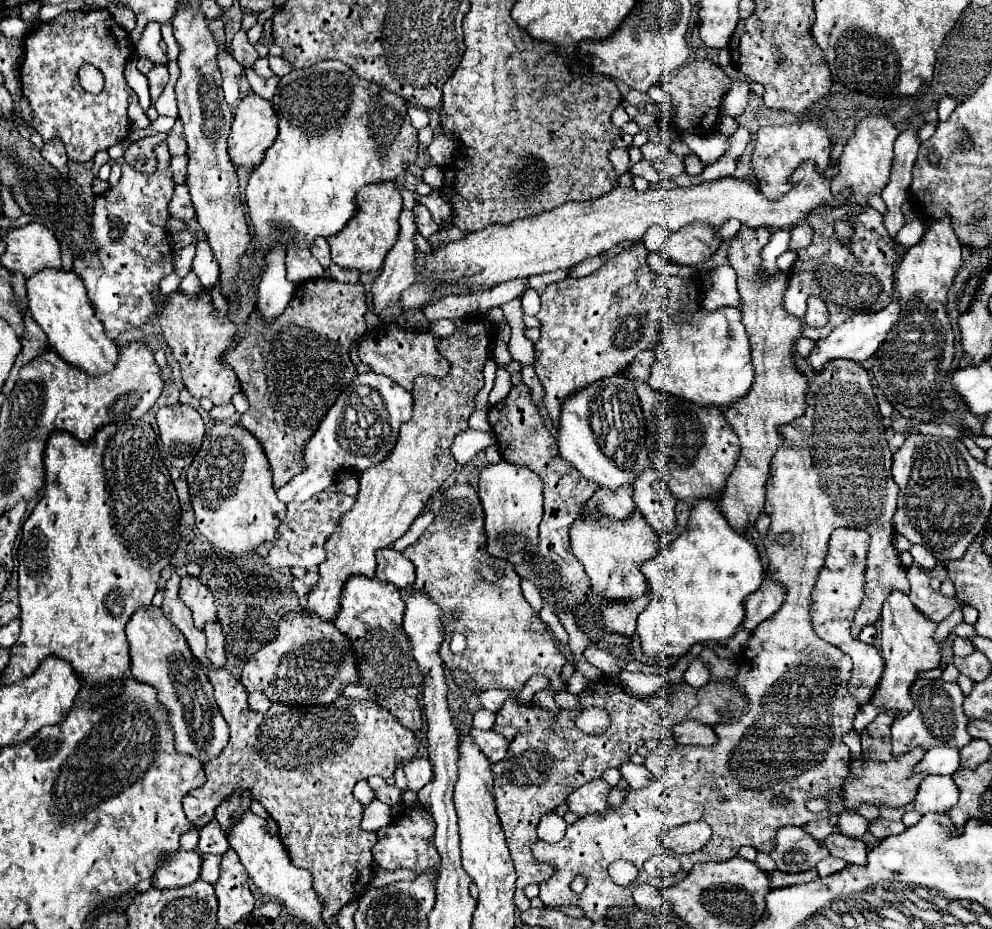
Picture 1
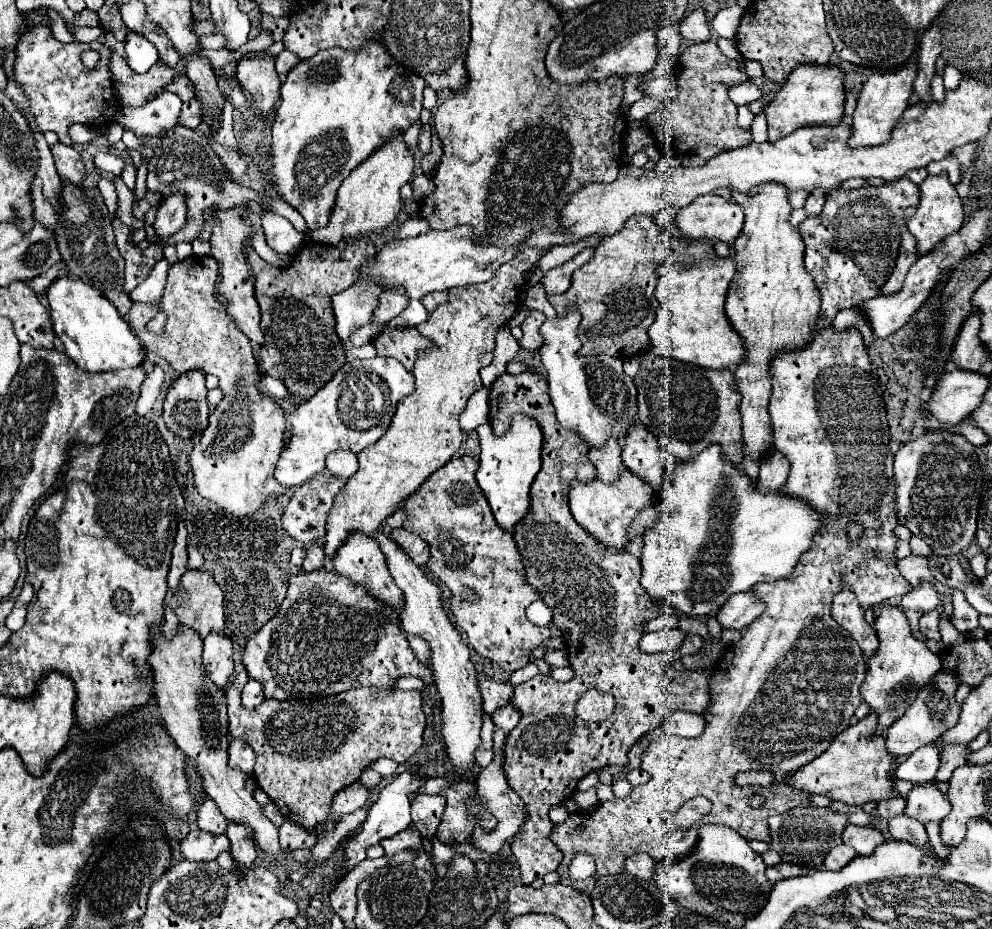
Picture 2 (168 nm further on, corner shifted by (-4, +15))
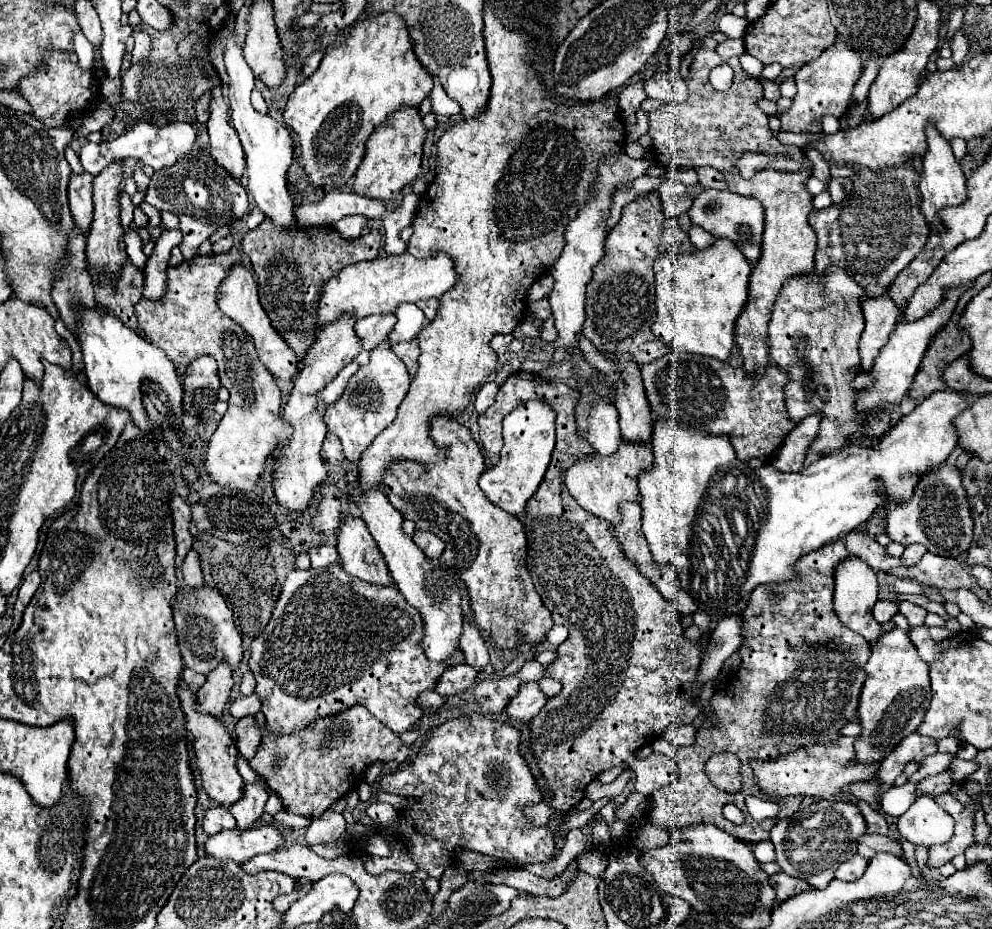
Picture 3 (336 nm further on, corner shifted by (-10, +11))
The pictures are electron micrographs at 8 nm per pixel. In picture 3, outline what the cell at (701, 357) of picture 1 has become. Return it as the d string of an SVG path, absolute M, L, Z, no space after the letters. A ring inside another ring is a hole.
M721 238L721 240L715 240L715 244L709 250L699 250L695 254L667 252L657 258L653 270L655 270L655 288L657 288L657 294L655 294L657 320L651 326L653 334L669 348L677 346L681 352L727 360L735 346L733 326L747 300L747 286L749 286L749 274L751 274L749 260L739 252L739 248L733 242Z

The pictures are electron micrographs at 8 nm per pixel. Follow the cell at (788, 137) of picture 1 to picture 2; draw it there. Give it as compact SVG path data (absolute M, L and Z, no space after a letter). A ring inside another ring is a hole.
M799 64L799 68L795 68L789 74L787 82L775 94L775 100L765 108L769 142L775 142L781 136L795 132L795 128L801 128L801 126L839 124L843 116L843 102L845 102L843 78L845 78L845 72L835 64Z

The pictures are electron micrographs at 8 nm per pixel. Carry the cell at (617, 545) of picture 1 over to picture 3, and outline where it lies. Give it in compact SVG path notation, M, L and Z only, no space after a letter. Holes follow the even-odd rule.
M623 442L619 450L609 458L593 454L589 462L577 462L573 468L567 470L565 484L581 508L593 512L593 516L599 516L601 520L607 520L609 524L617 524L617 520L621 520L619 504L639 502L637 480L639 474L651 466L653 466L653 452L649 446Z

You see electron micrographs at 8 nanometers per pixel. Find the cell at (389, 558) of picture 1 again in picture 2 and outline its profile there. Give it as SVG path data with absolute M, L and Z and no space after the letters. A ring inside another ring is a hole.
M397 528L397 530L391 532L391 538L395 538L395 542L399 542L399 546L411 556L411 560L415 564L419 564L419 566L427 564L427 560L431 556L429 554L429 544L421 536L417 536L413 532L407 532L405 528Z

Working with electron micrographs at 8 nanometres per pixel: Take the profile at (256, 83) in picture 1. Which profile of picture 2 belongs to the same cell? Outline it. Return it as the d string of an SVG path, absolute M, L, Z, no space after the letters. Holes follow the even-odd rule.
M283 50L277 60L275 60L275 68L277 68L277 74L287 74L291 68L295 68L299 64L299 56L295 56L293 52L289 50Z

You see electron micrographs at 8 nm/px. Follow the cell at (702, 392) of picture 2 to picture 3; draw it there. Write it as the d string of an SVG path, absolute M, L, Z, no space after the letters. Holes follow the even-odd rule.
M733 350L725 362L685 352L667 352L649 364L641 364L639 370L651 412L657 420L673 420L683 428L707 434L727 434L741 461L752 458L770 461L773 452L777 452L785 436L793 430L783 402L783 382L787 376L771 360L763 380L757 384L745 374L739 350Z

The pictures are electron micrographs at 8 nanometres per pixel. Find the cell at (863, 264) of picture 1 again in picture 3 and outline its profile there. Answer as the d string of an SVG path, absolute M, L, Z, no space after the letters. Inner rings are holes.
M911 164L881 172L861 168L859 178L853 180L853 190L841 204L813 210L809 214L809 226L817 234L815 272L825 278L827 268L843 268L863 288L865 296L881 296L887 288L887 284L881 284L883 272L889 266L899 266L901 272L921 252L929 236L927 222L919 210L921 196L917 192L917 180L919 176Z

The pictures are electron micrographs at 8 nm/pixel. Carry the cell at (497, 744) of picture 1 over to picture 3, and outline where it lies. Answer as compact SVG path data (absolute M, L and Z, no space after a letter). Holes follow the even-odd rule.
M527 682L525 686L521 686L521 690L513 698L513 702L509 702L505 712L513 720L529 722L545 706L545 700L547 700L547 696L539 690L537 682Z

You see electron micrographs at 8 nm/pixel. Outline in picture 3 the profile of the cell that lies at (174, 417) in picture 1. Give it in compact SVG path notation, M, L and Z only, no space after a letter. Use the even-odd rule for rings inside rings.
M211 356L193 360L183 374L183 414L207 420L213 414L219 386L217 362Z

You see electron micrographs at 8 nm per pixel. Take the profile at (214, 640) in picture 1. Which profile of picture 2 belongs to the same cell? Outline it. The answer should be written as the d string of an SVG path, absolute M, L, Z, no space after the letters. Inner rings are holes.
M211 632L203 642L205 642L203 666L207 670L207 676L213 680L217 688L223 690L229 684L229 678L233 674L231 640L225 636L219 636L217 632Z

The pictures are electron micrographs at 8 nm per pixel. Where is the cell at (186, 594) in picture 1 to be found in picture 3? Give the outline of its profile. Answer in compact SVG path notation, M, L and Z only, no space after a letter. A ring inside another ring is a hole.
M209 586L201 588L181 588L175 594L171 604L173 620L177 626L177 638L183 662L201 674L209 674L221 660L227 660L233 668L239 666L243 648L241 648L241 634L235 630L233 612L225 604L223 596Z

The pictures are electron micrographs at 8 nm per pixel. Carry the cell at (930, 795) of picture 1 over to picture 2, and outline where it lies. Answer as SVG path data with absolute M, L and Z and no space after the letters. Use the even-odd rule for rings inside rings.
M919 784L907 796L905 814L921 824L941 822L949 812L951 806L947 804L947 796L941 794L933 784Z

